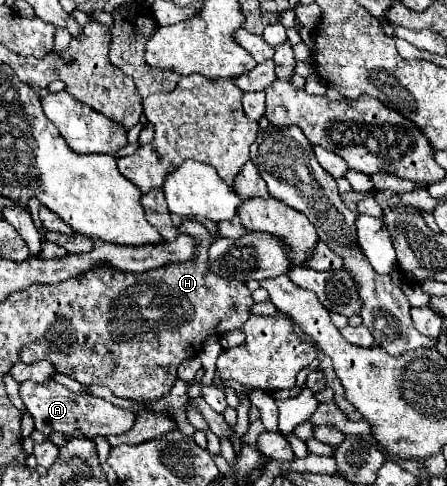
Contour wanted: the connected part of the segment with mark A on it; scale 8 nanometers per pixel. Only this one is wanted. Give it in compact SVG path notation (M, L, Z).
M46 381L46 383L22 383L20 385L20 395L24 391L24 403L28 413L34 419L34 425L42 433L50 431L60 431L64 435L86 435L90 439L94 437L106 437L106 435L122 435L130 431L134 425L136 413L120 409L104 399L98 399L94 395L86 393L74 393L68 387L56 383L56 381Z

